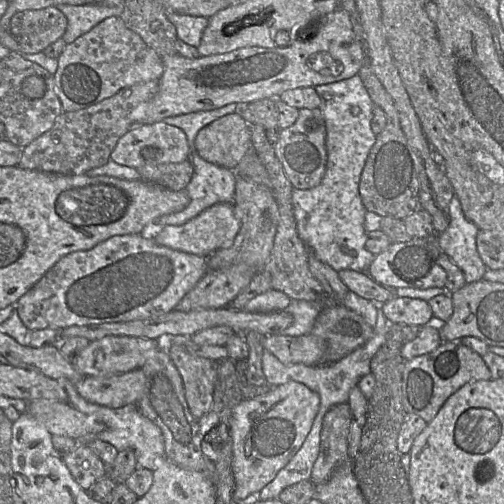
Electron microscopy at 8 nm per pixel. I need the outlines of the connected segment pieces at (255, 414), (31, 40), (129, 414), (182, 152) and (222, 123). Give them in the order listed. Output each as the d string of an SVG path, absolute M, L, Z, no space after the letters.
M289 381L274 386L267 394L243 399L230 419L232 436L234 502L257 496L298 451L320 407L320 396L300 382Z
M55 6L16 12L10 20L9 32L19 44L21 54L43 52L46 47L61 39L67 28L66 16Z
M64 379L55 380L59 382L60 386L66 392L66 403L85 415L90 416L90 418L94 418L105 424L105 429L97 434L95 438L111 444L118 452L132 449L135 452L139 467L146 468L152 472L156 469L158 461L165 457L164 437L161 429L145 417L135 405L113 409L91 403L78 394L75 383Z
M161 122L134 124L122 136L111 153L110 159L120 165L139 169L146 165L179 163L190 159L190 148L183 130Z
M238 112L214 120L195 138L195 149L202 159L231 170L251 148L251 126Z

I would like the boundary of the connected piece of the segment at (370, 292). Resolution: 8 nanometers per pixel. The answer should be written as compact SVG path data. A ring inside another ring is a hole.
M341 270L338 272L340 279L347 288L362 298L373 301L377 305L388 302L394 295L382 285L376 283L364 272L354 270Z

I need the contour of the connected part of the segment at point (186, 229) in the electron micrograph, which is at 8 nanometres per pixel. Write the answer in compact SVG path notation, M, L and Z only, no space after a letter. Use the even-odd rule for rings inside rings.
M233 203L215 204L183 225L168 225L155 236L161 245L185 253L209 257L216 251L230 246L240 229L240 221Z

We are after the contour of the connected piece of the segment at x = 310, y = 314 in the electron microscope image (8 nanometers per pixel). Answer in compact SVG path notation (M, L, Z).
M325 299L318 302L291 300L284 312L292 315L293 322L281 332L281 335L298 337L311 334L317 316L328 304L332 304L332 300Z

